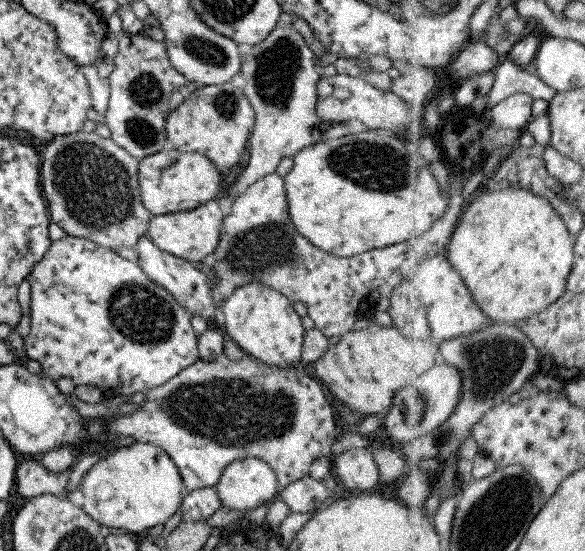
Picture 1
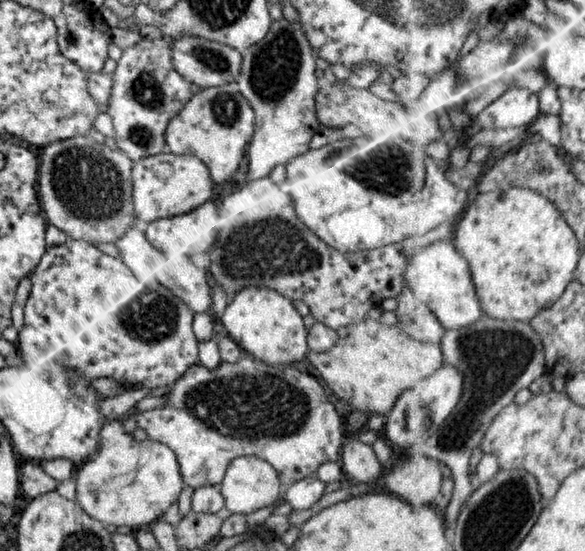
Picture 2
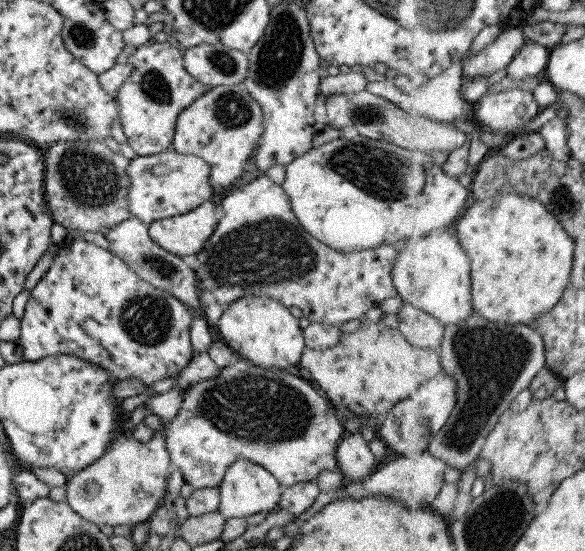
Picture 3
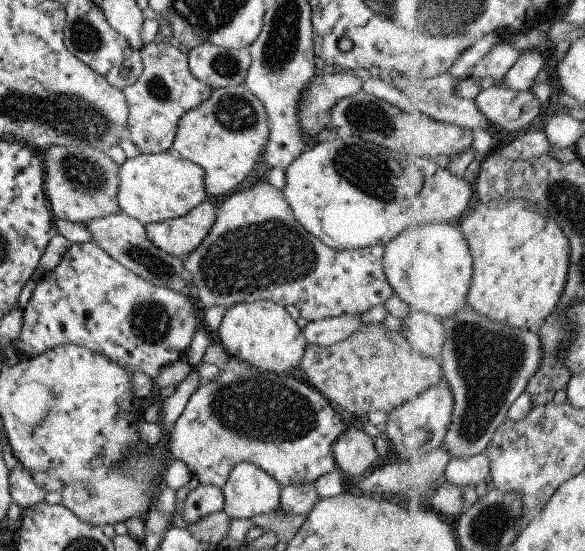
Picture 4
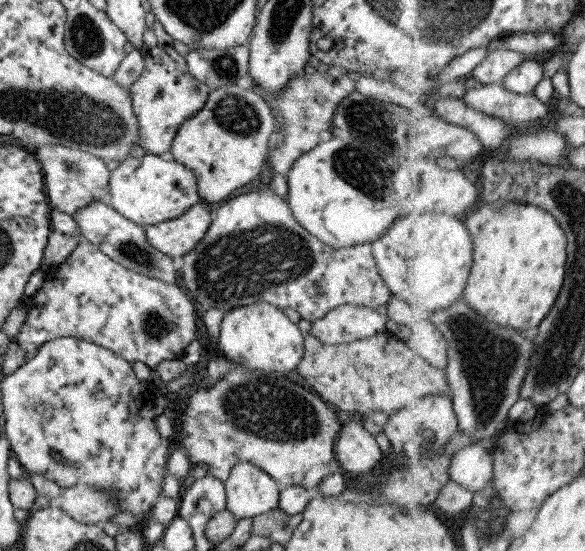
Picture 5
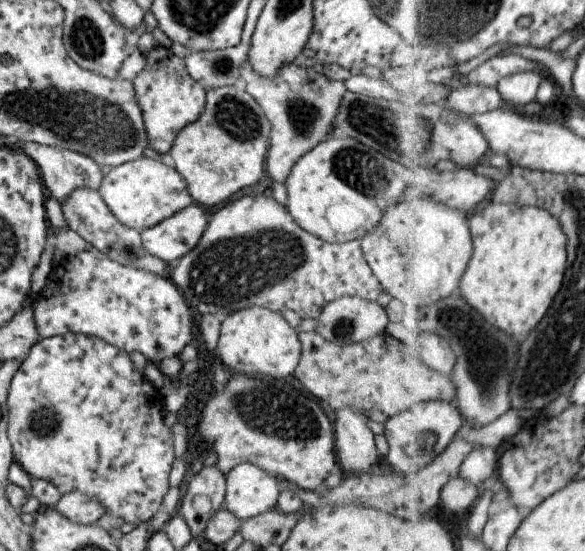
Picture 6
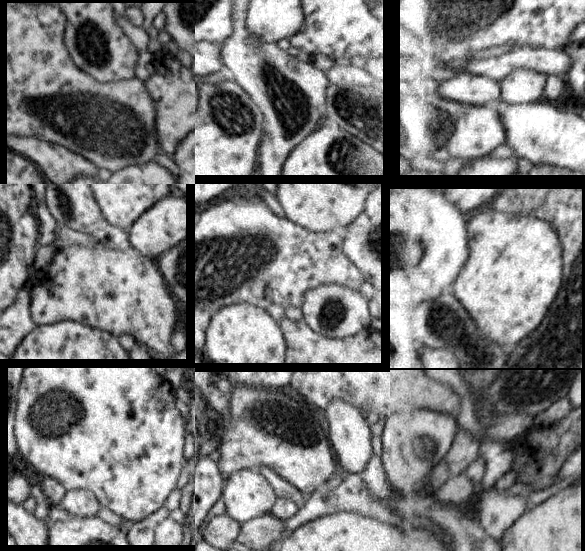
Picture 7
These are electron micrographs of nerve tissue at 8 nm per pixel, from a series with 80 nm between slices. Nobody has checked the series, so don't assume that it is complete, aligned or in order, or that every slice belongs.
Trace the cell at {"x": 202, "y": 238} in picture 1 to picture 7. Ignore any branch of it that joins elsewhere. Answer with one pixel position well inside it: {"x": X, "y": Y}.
{"x": 167, "y": 223}

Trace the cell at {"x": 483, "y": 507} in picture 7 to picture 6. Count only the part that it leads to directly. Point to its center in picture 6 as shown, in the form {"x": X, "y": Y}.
{"x": 497, "y": 534}

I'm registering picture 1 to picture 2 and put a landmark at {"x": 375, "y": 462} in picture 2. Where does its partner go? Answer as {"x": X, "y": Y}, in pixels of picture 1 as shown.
{"x": 372, "y": 464}

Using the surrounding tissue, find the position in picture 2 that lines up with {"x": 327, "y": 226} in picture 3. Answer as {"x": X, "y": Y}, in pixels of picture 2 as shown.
{"x": 330, "y": 224}

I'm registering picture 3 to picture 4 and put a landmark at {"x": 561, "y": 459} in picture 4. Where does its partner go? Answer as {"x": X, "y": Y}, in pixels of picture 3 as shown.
{"x": 561, "y": 459}

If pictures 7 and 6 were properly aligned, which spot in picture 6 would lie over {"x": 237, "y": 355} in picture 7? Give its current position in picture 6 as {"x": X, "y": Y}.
{"x": 246, "y": 360}

